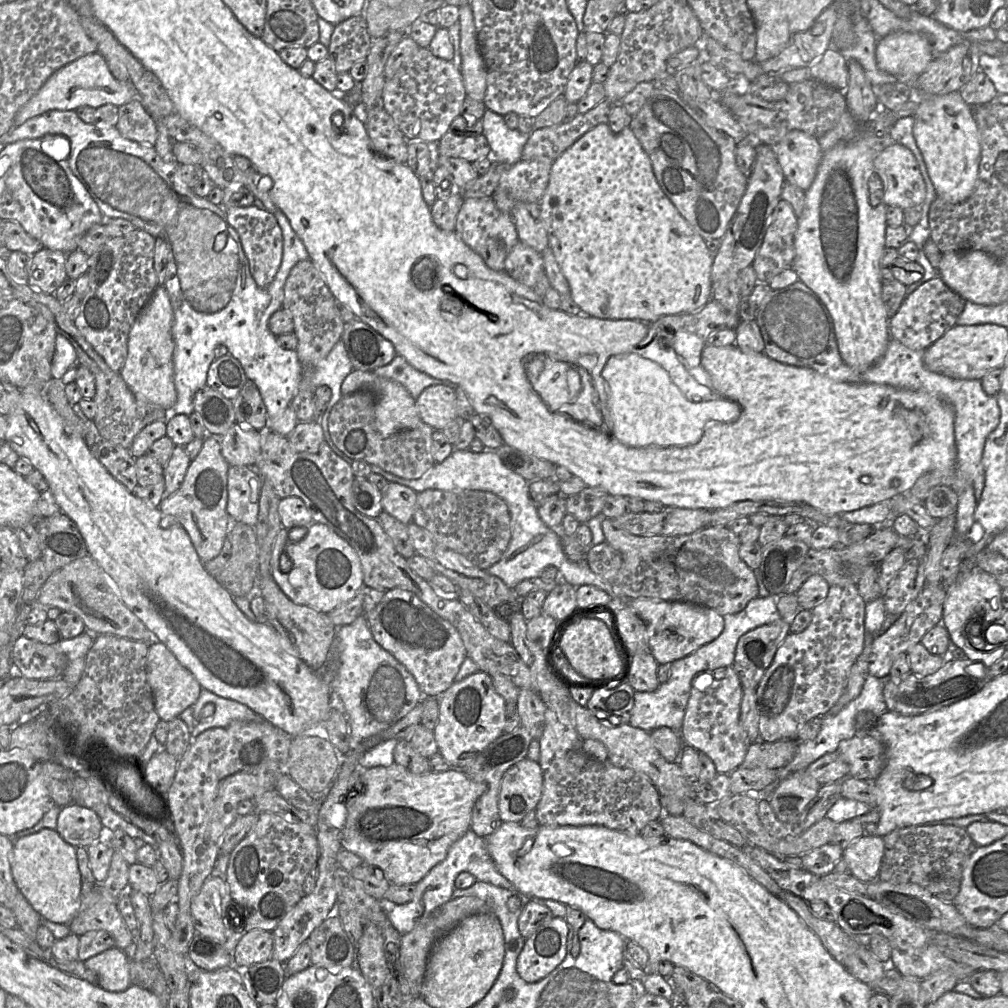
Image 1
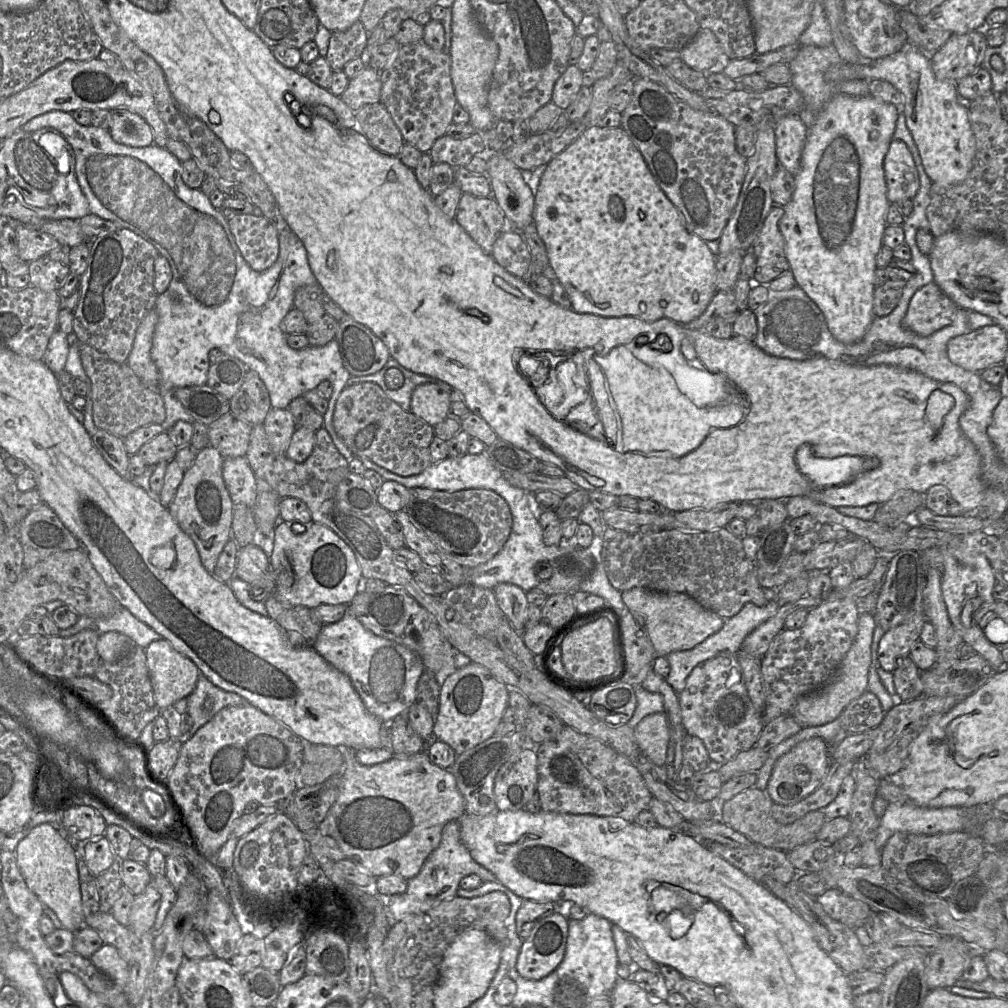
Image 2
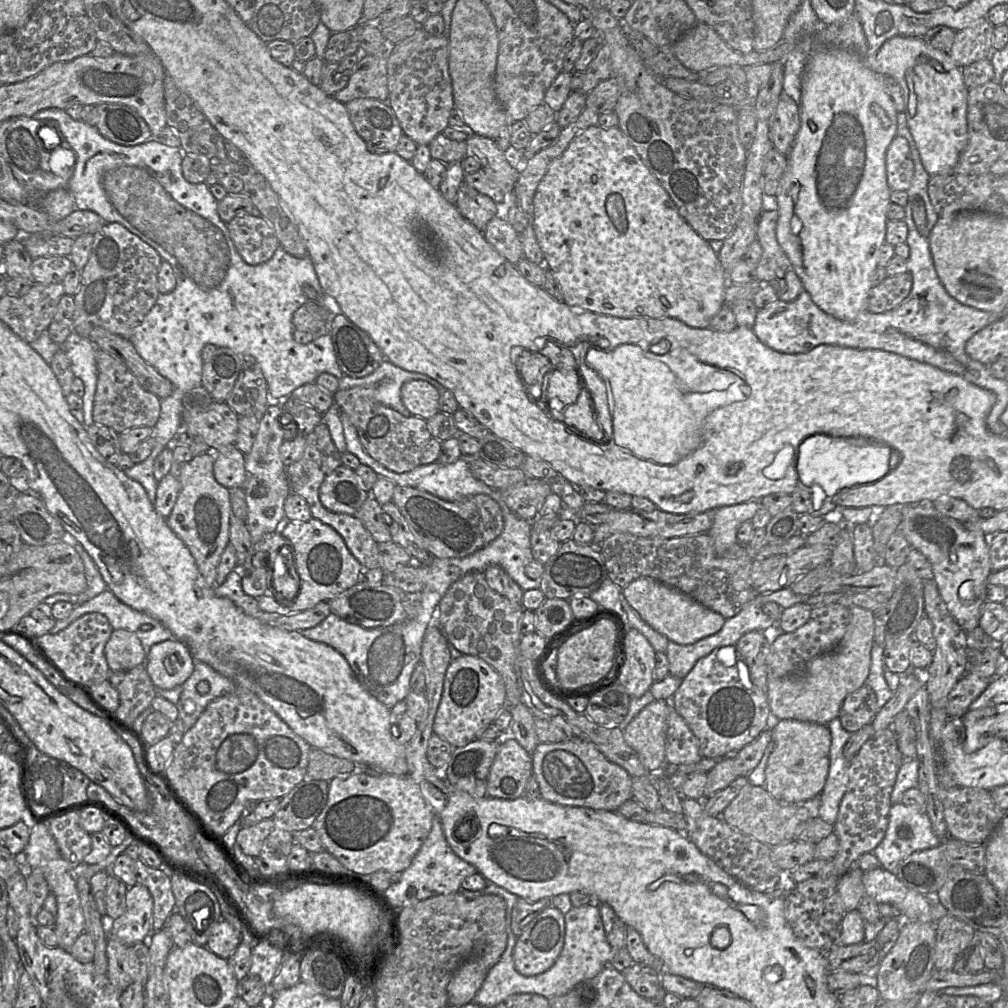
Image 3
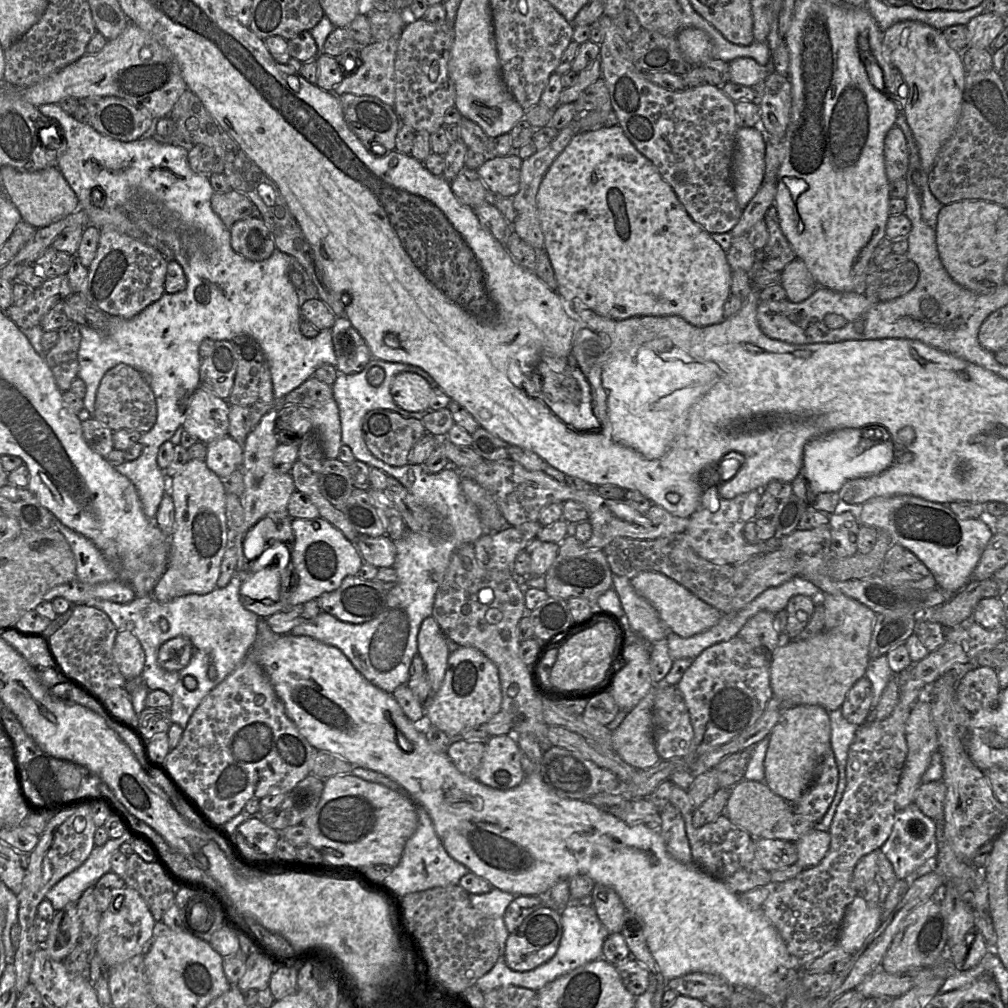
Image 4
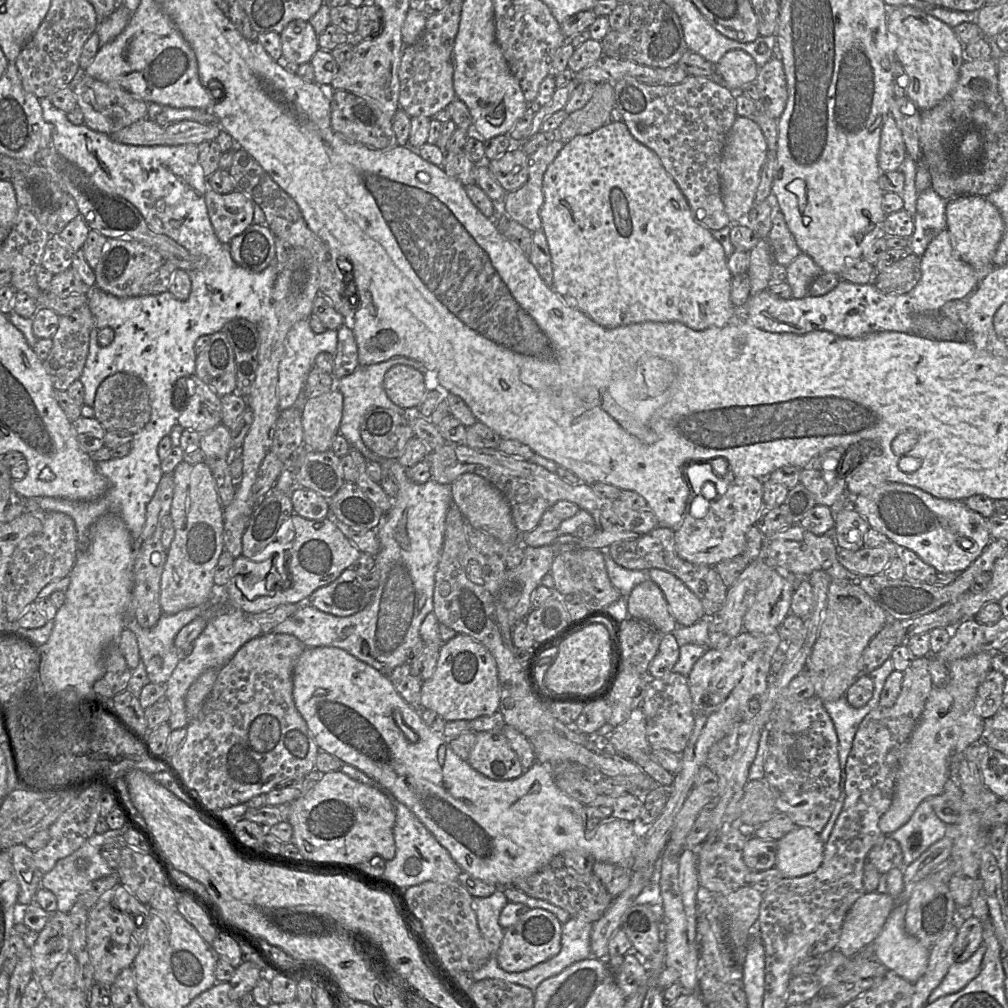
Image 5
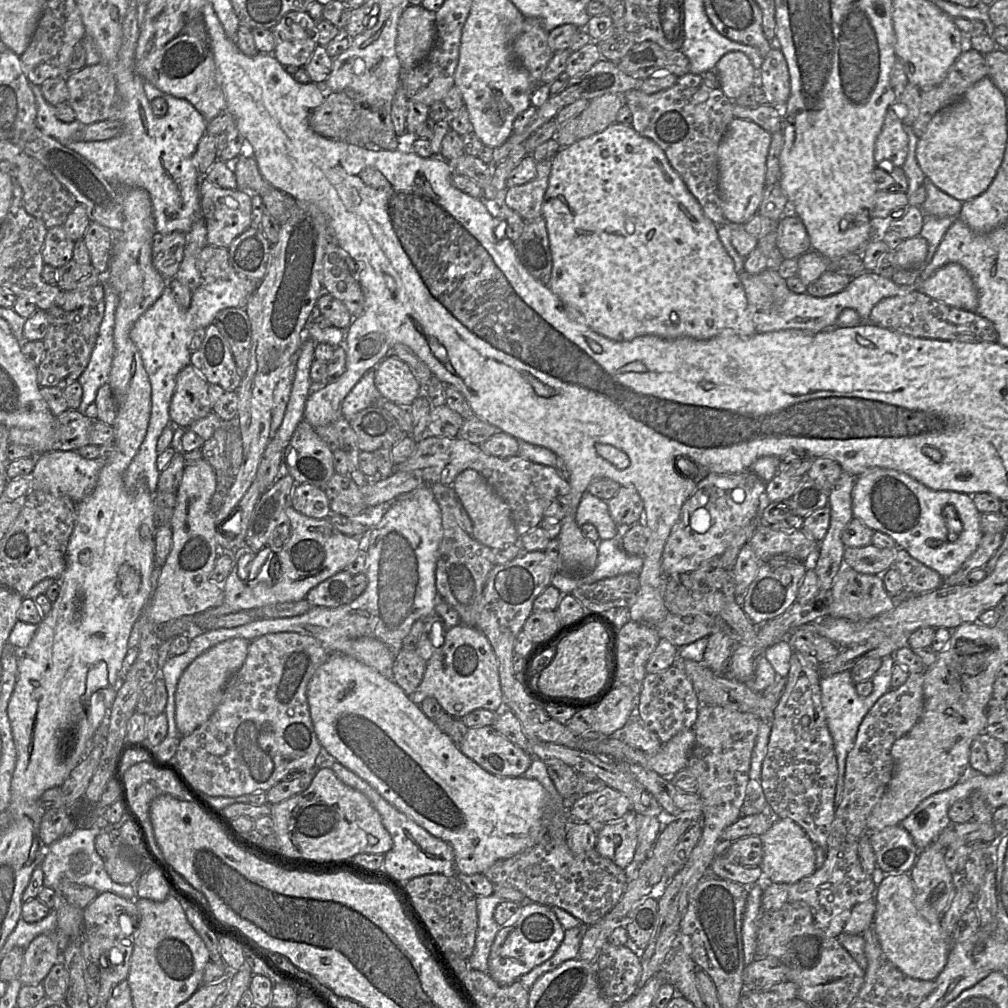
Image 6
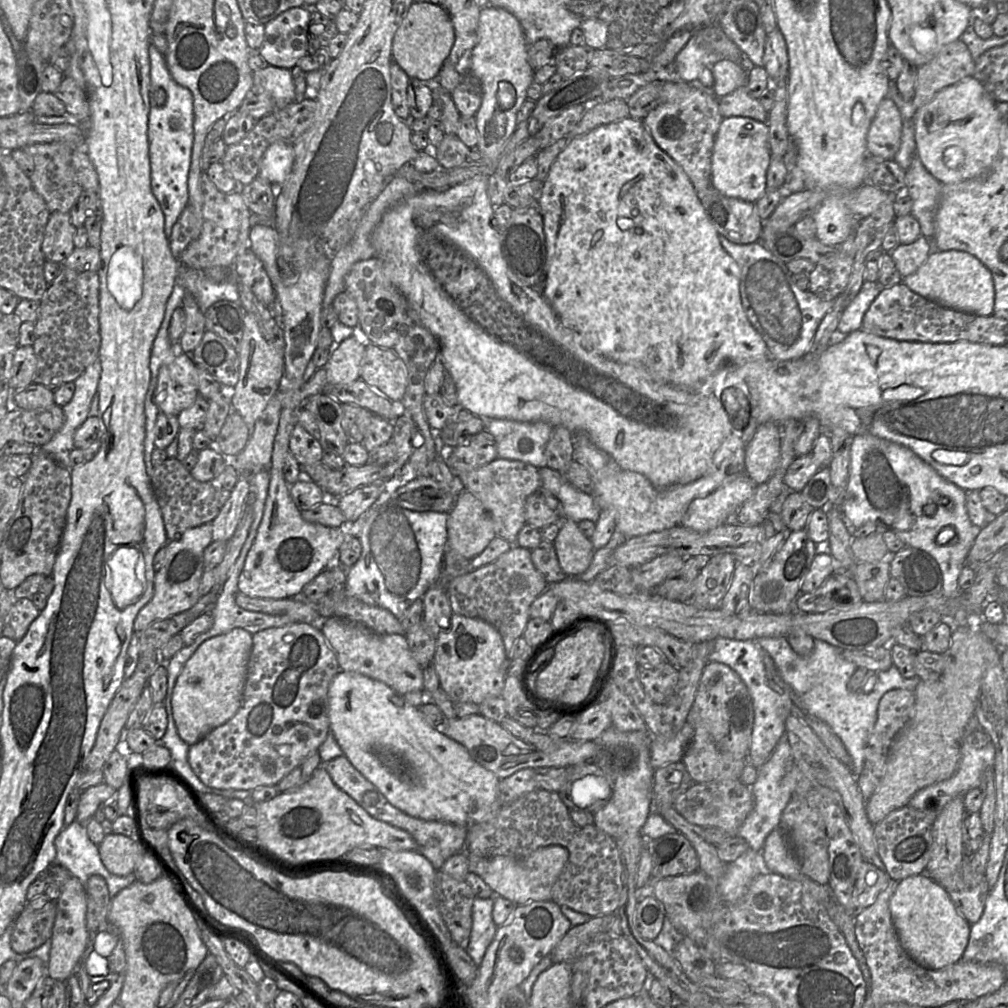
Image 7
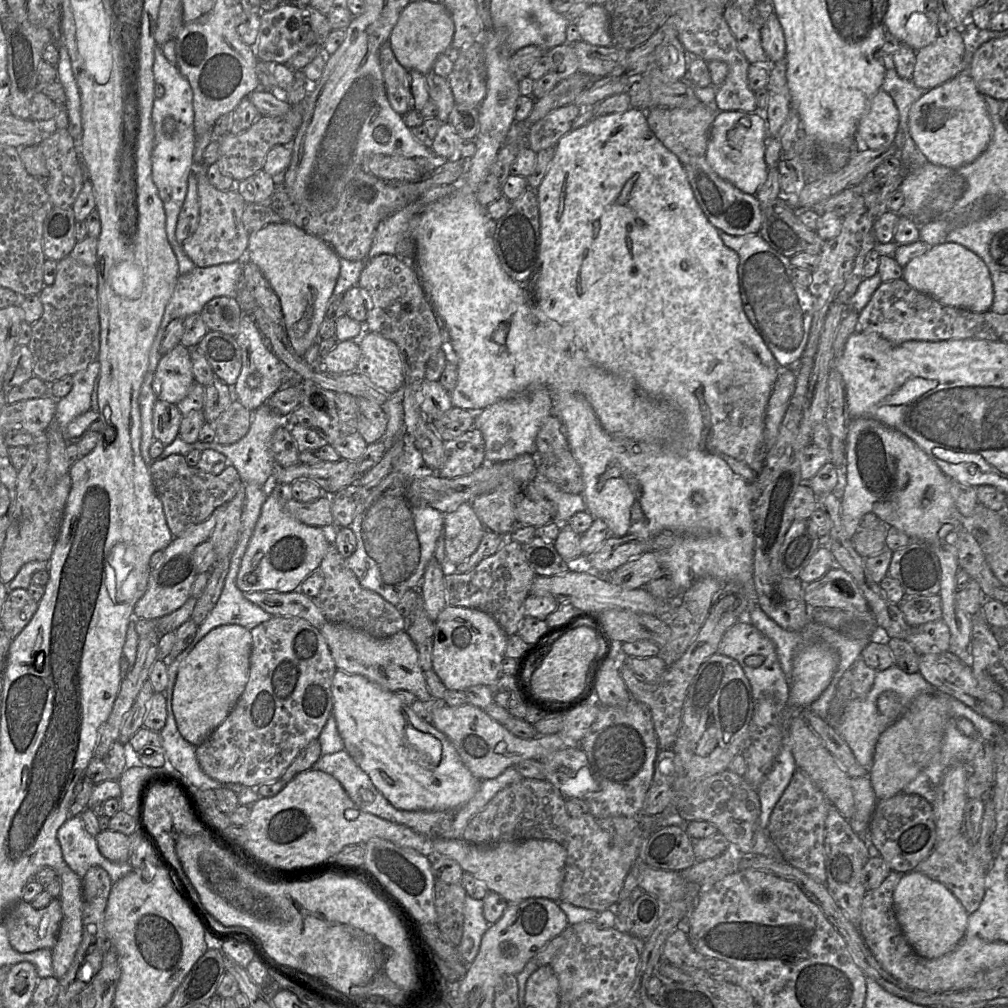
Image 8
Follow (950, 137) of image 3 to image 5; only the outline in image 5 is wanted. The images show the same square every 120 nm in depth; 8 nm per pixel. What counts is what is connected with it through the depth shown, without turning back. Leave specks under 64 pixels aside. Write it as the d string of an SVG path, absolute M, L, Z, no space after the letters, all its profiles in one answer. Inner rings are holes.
M910 5L889 7L887 29L894 40L896 60L899 61L908 76L907 97L921 111L930 109L941 102L955 87L963 63L962 43L956 37L952 27L926 12Z

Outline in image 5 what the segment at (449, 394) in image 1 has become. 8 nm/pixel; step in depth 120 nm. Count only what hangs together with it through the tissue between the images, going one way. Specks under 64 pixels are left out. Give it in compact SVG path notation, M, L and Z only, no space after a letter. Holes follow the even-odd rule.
M406 365L390 368L384 376L383 384L388 398L404 409L417 408L427 393L423 374Z

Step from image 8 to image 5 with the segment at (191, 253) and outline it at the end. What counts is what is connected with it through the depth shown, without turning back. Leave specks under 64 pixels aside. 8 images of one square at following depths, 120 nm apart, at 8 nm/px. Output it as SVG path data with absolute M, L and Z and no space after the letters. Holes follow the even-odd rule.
M208 188L205 202L214 233L224 245L253 224L254 202L241 191L219 194Z

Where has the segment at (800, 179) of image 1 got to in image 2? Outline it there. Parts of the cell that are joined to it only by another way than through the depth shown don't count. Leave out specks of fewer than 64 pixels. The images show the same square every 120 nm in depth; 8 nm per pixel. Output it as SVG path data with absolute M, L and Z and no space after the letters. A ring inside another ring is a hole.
M788 115L775 124L776 157L785 169L795 176L801 164L807 138L807 127L799 115Z

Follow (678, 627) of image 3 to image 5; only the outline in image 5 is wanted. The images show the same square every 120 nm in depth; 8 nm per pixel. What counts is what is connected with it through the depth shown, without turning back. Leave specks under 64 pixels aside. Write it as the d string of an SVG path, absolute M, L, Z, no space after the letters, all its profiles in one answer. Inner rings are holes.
M652 568L647 572L661 588L678 625L690 626L705 617L702 602L682 580L662 569Z

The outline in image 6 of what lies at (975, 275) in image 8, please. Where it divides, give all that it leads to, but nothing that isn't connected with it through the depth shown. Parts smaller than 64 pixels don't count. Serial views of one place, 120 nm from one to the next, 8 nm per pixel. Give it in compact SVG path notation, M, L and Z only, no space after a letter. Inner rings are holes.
M950 263L932 276L918 283L916 289L949 306L975 312L978 293L967 270L957 263Z

